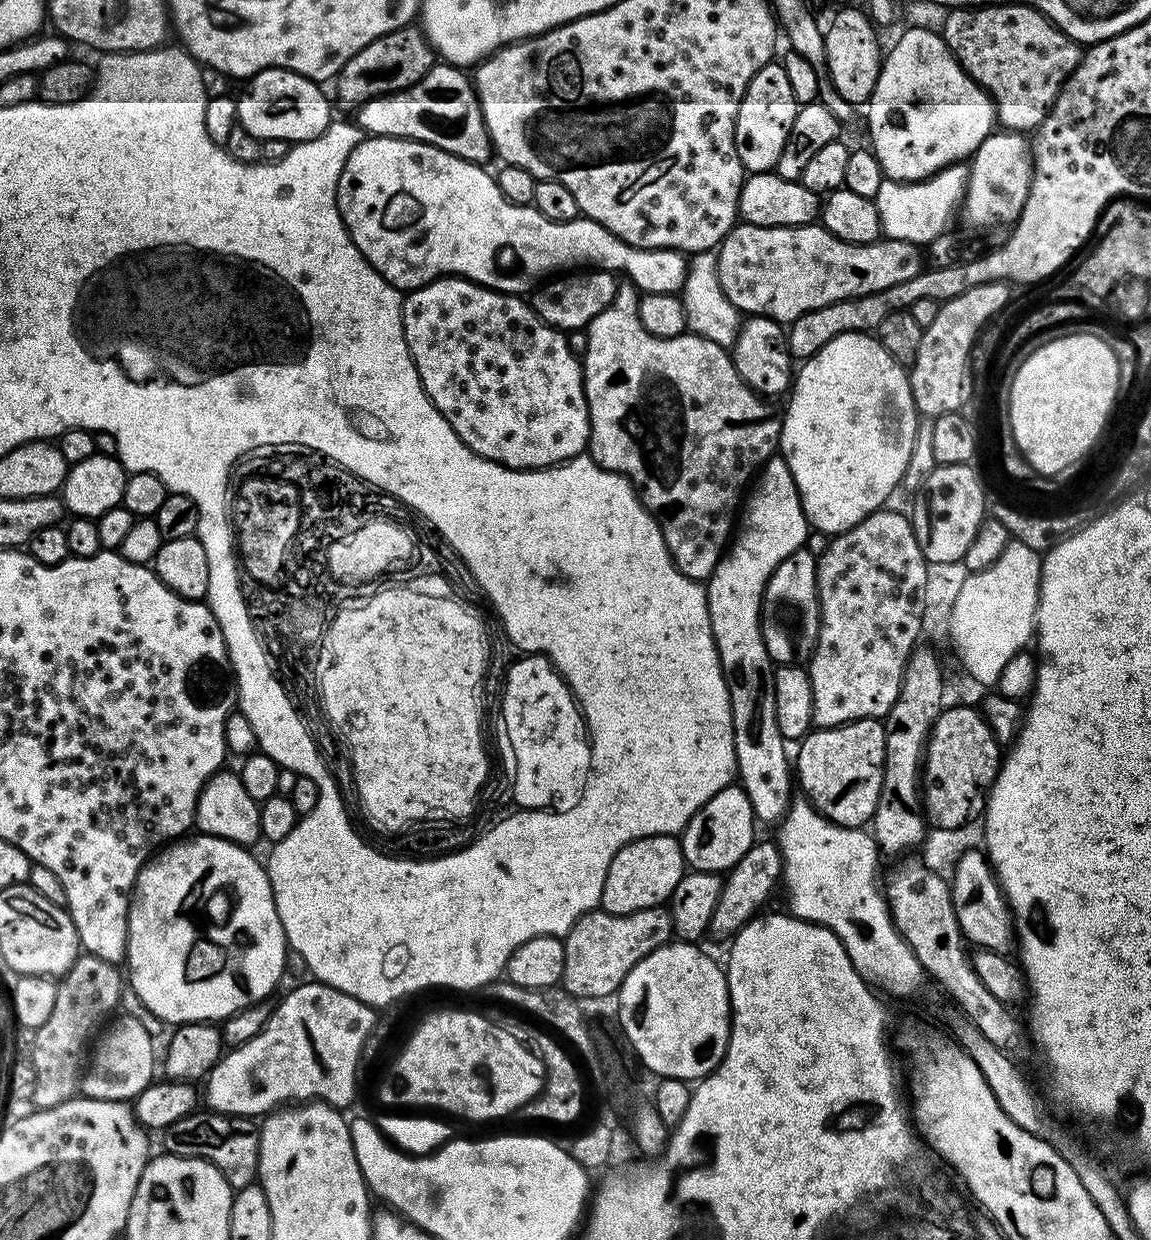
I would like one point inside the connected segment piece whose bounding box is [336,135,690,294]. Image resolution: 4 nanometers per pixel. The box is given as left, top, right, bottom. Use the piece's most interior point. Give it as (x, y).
(418, 213)

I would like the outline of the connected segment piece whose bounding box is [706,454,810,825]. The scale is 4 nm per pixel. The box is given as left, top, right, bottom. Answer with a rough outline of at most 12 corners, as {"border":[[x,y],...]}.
{"border":[[783,456],[755,477],[708,577],[710,626],[732,672],[738,780],[757,821],[788,810],[762,638],[768,579],[810,525]]}

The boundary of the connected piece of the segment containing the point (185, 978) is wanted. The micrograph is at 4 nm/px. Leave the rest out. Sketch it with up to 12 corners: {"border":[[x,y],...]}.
{"border":[[189,835],[141,868],[126,980],[165,1025],[290,957],[265,865]]}

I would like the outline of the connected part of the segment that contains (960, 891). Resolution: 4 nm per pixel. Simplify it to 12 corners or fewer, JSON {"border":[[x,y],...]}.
{"border":[[987,855],[958,859],[950,881],[967,943],[1009,955],[1014,921]]}

